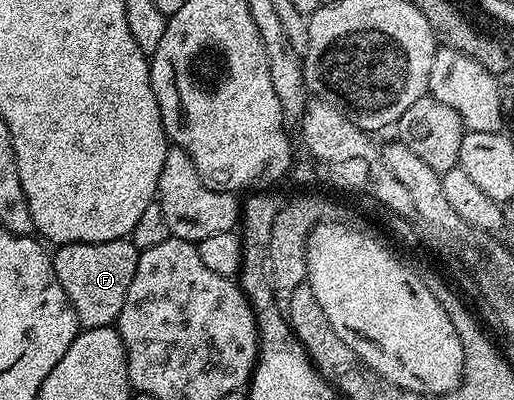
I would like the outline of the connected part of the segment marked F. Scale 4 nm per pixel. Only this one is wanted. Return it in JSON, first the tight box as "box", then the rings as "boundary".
{"box":[52,238,139,329],"boundary":[[[128,238],[112,242],[80,242],[55,247],[52,252],[56,278],[64,286],[64,294],[78,312],[78,322],[83,329],[108,328],[117,321],[124,310],[124,297],[132,277],[136,275],[139,248]]]}

